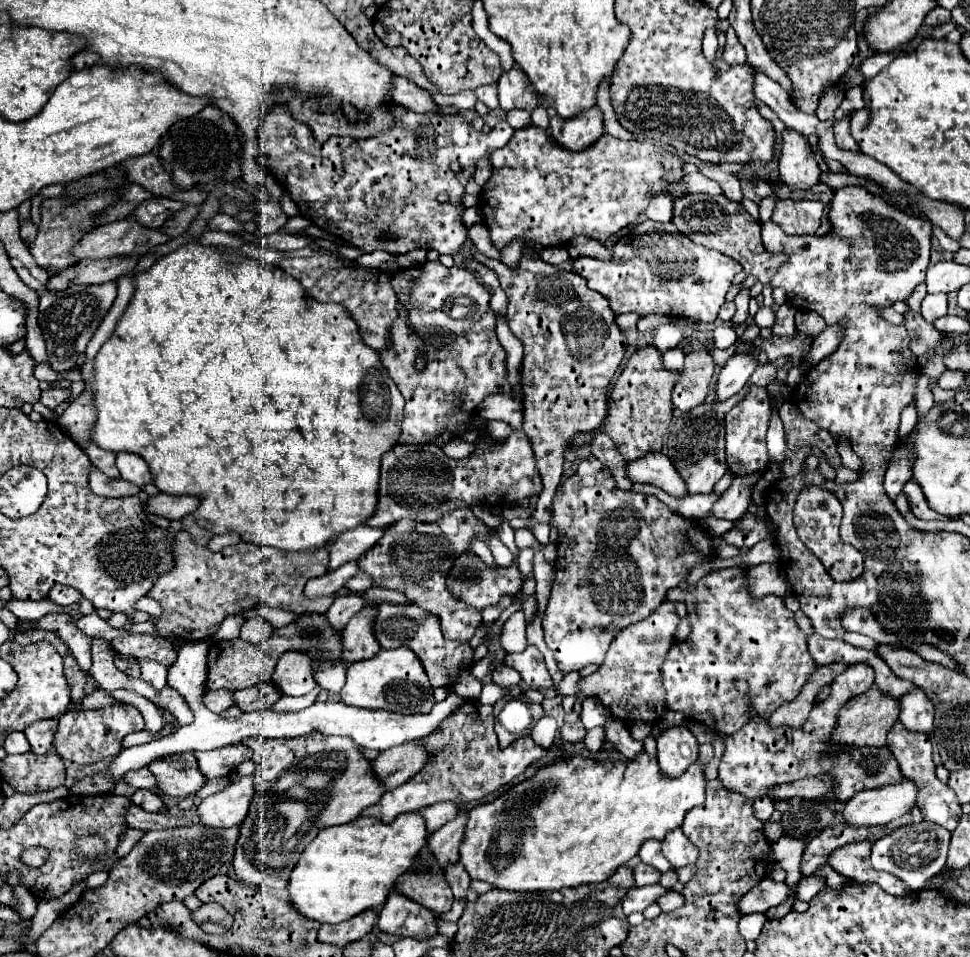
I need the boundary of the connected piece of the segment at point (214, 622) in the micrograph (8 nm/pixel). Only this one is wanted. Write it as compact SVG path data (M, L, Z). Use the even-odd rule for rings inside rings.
M179 531L179 535L173 535L173 555L175 567L167 571L167 575L161 575L155 581L155 587L151 587L147 593L147 597L155 599L163 609L159 619L151 617L157 633L163 637L181 641L213 637L227 615L237 615L253 609L255 605L281 607L295 613L325 613L335 601L335 595L319 597L311 599L307 607L307 599L303 597L305 583L311 577L327 573L327 547L311 551L309 559L307 553L285 553L243 541L223 549L221 553L213 553L207 547L197 547L187 531Z

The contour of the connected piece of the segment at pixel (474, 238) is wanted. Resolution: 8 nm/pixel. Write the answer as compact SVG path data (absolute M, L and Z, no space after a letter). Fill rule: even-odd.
M473 223L469 227L469 239L471 243L475 245L475 249L481 253L481 255L487 255L491 259L501 259L501 253L491 245L489 241L489 231L483 223Z

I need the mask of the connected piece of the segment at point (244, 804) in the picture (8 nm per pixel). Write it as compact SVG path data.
M247 775L229 783L223 791L207 797L197 807L197 815L207 827L233 827L241 825L247 817L249 803L255 793L255 775Z

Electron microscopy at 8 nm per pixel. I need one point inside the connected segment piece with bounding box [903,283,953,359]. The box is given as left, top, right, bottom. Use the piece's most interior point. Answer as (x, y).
(923, 335)

